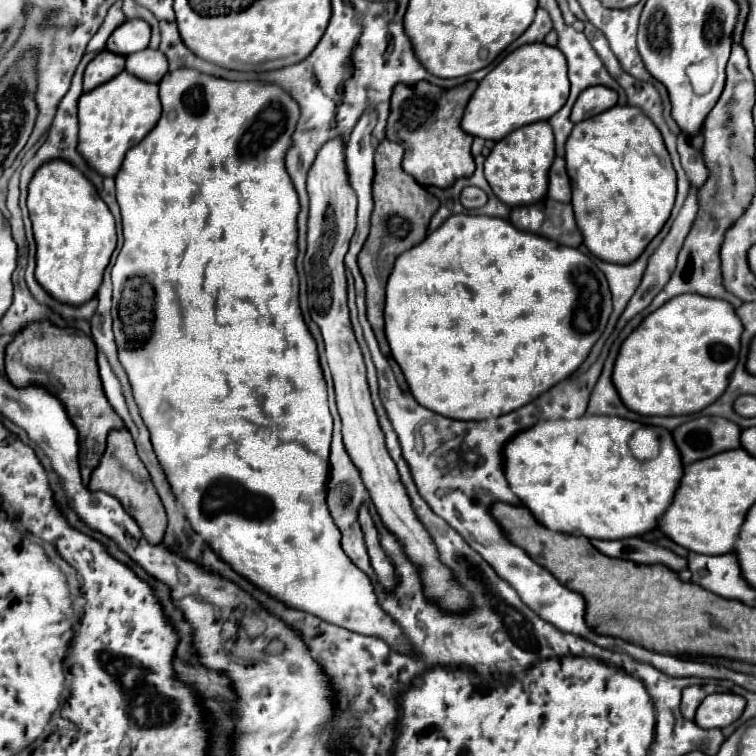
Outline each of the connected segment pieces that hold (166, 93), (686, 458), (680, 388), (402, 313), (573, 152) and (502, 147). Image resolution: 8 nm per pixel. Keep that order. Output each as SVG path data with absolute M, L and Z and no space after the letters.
M176 69L162 77L160 81L160 101L162 101L162 117L156 127L146 135L138 145L134 145L116 175L116 199L122 211L122 233L124 245L116 257L112 267L112 283L114 283L114 327L118 329L118 311L124 299L124 289L128 281L144 279L150 283L154 291L154 321L152 321L152 347L140 347L138 353L126 355L126 341L118 343L120 363L124 365L134 399L138 403L140 415L152 435L152 445L166 469L166 477L174 489L178 501L182 501L182 509L186 519L198 533L202 533L204 541L210 541L212 549L234 565L234 569L250 579L256 587L264 589L272 597L282 603L312 613L328 623L344 627L348 631L380 637L390 645L396 653L414 655L414 647L410 639L402 633L398 623L390 619L382 607L378 605L374 587L366 573L358 569L350 557L344 553L340 539L342 533L336 527L328 505L326 505L326 485L328 485L328 453L330 453L330 433L332 433L332 417L328 411L328 395L326 381L318 363L316 343L302 319L298 307L298 273L296 273L296 217L300 213L298 193L290 175L286 173L284 157L292 145L292 133L296 129L300 107L296 99L276 83L262 81L226 81L196 69Z
M696 417L696 419L690 419L690 421L682 423L680 427L676 427L672 431L672 437L680 451L682 463L688 465L690 461L698 461L702 457L712 457L714 453L722 453L728 449L736 449L738 433L740 433L740 427L734 425L732 421L726 421L724 417Z
M678 295L666 301L660 309L652 311L622 343L614 371L612 383L622 399L622 403L638 415L690 415L702 411L706 405L714 403L722 389L726 389L726 377L734 369L740 351L742 323L734 317L734 307L722 299L702 297L702 295Z
M452 215L434 233L430 233L422 243L404 251L396 259L394 269L390 273L390 279L386 285L386 303L384 303L386 339L390 345L390 353L394 361L400 365L402 375L410 387L410 393L422 407L438 415L446 415L450 419L462 419L462 421L482 421L482 419L512 413L532 403L550 387L566 379L570 373L574 373L582 365L592 345L600 339L610 313L612 313L612 297L610 297L608 281L588 255L584 255L582 251L574 247L558 245L556 241L550 241L546 237L520 231L510 221L500 219L500 217L488 217L488 215Z
M616 105L592 119L574 125L566 141L566 169L572 181L572 207L586 249L618 265L628 265L644 253L646 245L660 233L676 199L676 171L656 125L638 107Z
M536 121L516 129L494 145L484 163L484 175L494 195L508 207L542 201L548 191L548 169L554 161L554 133L548 121Z

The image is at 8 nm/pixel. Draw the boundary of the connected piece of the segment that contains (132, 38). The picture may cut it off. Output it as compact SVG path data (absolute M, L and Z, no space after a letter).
M130 19L114 29L114 33L106 43L106 49L118 55L132 55L136 51L146 49L148 43L150 43L150 25L140 19Z

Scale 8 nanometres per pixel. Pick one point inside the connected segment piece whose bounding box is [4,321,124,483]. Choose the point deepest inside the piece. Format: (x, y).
(64, 360)

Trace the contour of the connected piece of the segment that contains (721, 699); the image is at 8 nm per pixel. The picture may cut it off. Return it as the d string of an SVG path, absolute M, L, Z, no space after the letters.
M712 693L700 703L694 723L702 729L724 729L742 715L744 705L746 699L736 693Z

